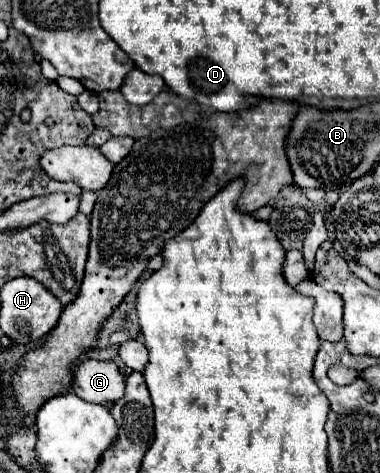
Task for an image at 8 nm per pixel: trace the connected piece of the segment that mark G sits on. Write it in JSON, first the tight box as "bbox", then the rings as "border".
{"bbox":[72,359,124,405],"border":[[[86,359],[74,369],[72,391],[88,403],[112,405],[124,397],[124,375],[116,361]]]}

